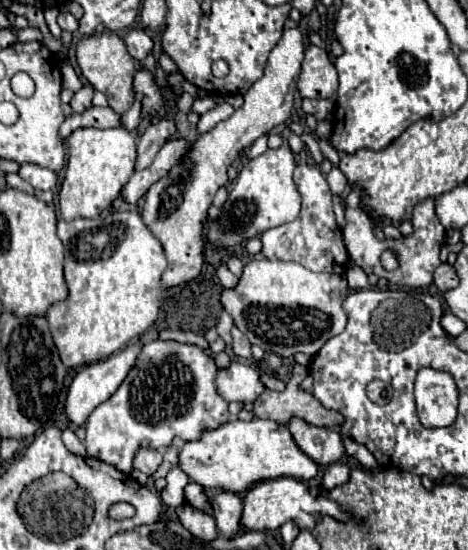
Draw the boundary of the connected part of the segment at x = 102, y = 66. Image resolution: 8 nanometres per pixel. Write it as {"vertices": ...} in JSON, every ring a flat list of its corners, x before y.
{"vertices":[[101,33,101,35,89,35,83,37,77,45,77,63,81,67,83,77,93,85,93,89,101,91,107,95,109,107,117,113,125,113,133,101,133,75,135,75,135,59,127,53,125,41,117,33]]}

